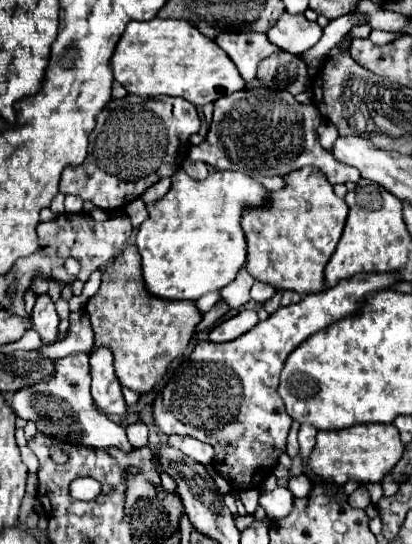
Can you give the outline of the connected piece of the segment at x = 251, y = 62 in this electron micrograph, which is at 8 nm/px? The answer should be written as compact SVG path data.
M221 33L215 43L237 65L239 75L247 85L257 77L259 61L279 51L279 47L261 33Z

